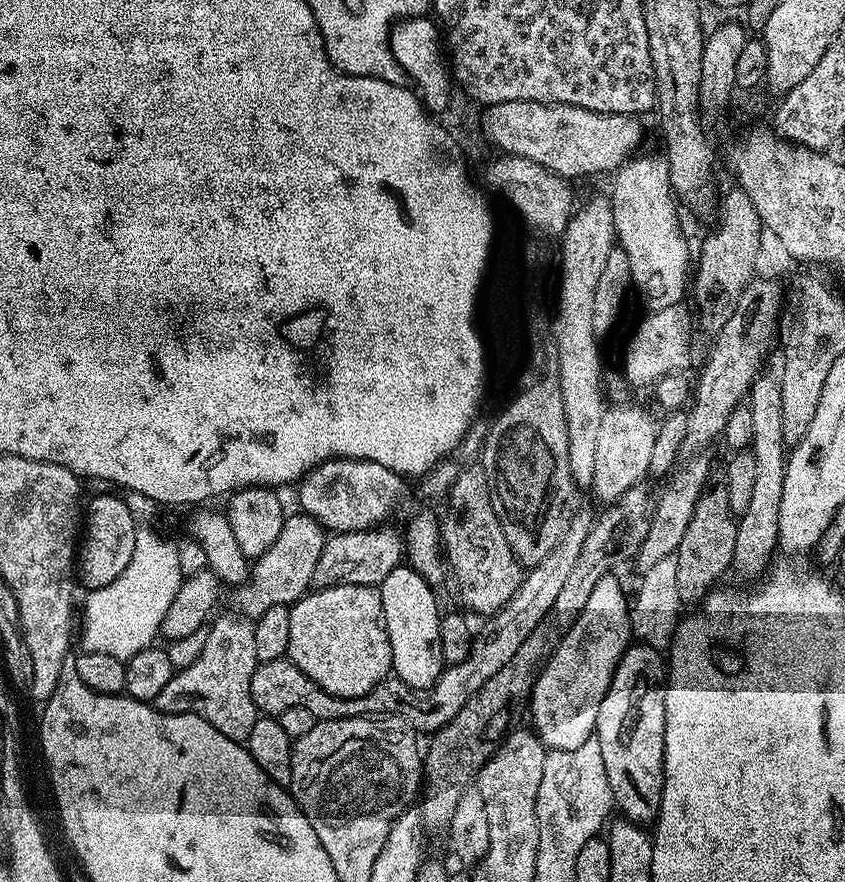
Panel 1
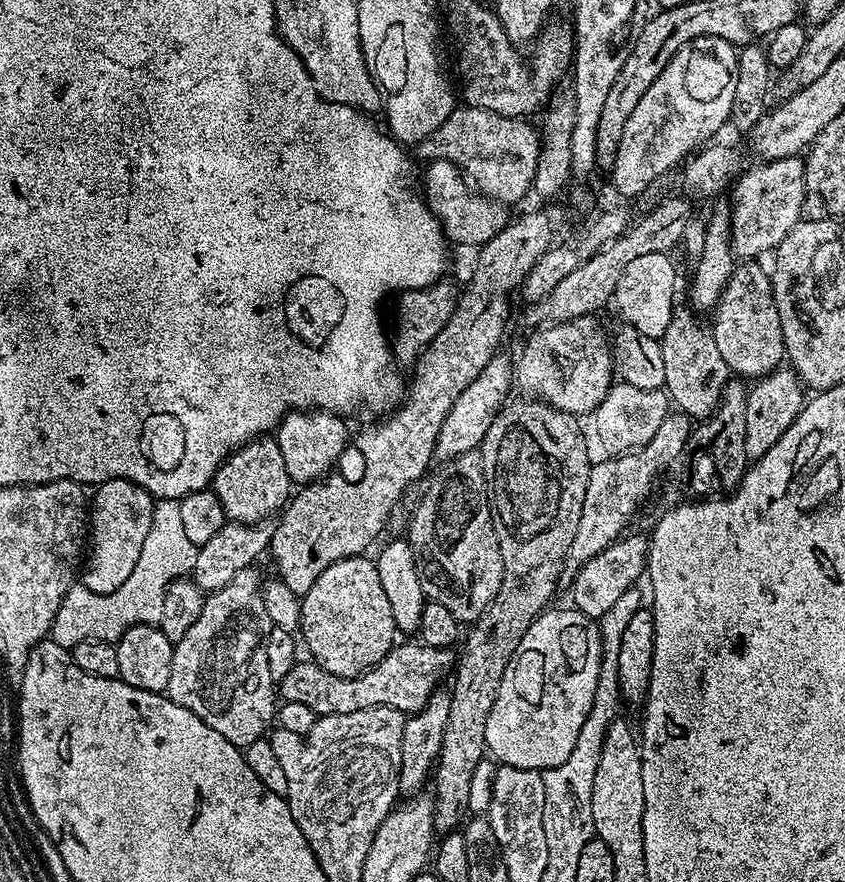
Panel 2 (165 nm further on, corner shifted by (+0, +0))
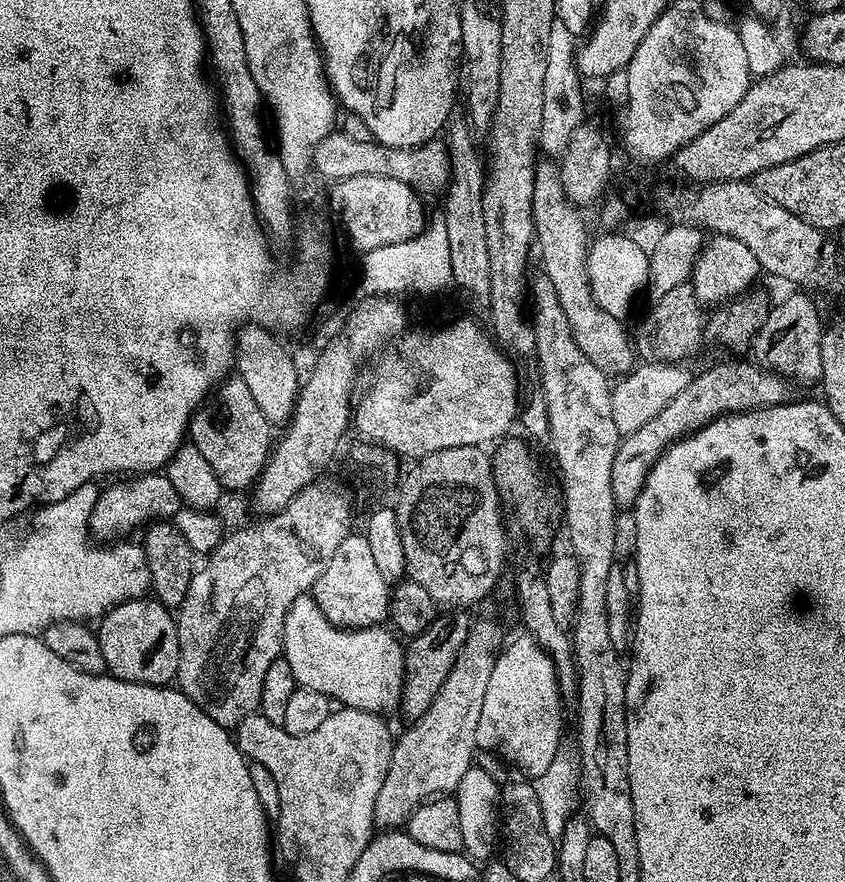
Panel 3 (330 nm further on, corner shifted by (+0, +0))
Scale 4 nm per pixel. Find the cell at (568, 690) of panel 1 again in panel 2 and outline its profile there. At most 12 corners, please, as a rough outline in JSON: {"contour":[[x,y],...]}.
{"contour":[[536,616],[486,722],[500,764],[566,762],[601,674],[599,623]]}

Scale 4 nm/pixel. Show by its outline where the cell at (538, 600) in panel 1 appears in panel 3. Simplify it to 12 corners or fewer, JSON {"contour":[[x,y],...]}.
{"contour":[[744,358],[693,375],[621,439],[617,505],[669,444],[719,416],[790,404],[797,385]]}

